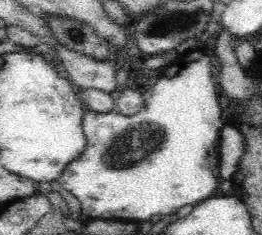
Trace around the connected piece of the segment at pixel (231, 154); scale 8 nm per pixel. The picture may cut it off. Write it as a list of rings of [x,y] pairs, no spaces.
[[[226,123],[220,131],[220,181],[230,179],[236,173],[243,157],[245,141],[242,134],[231,123]]]

